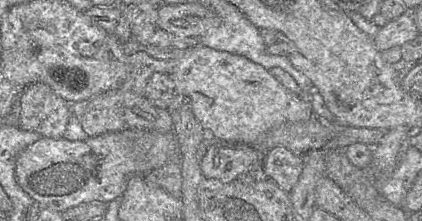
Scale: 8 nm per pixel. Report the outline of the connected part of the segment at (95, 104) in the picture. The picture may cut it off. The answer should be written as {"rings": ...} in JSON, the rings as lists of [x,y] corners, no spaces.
{"rings":[[[129,47],[128,75],[123,83],[114,89],[95,95],[71,105],[72,114],[81,124],[89,137],[98,136],[107,132],[126,129],[144,129],[160,133],[172,132],[170,114],[166,109],[152,104],[145,96],[145,87],[154,73],[171,74],[176,61],[157,60],[149,56],[142,48]]]}

